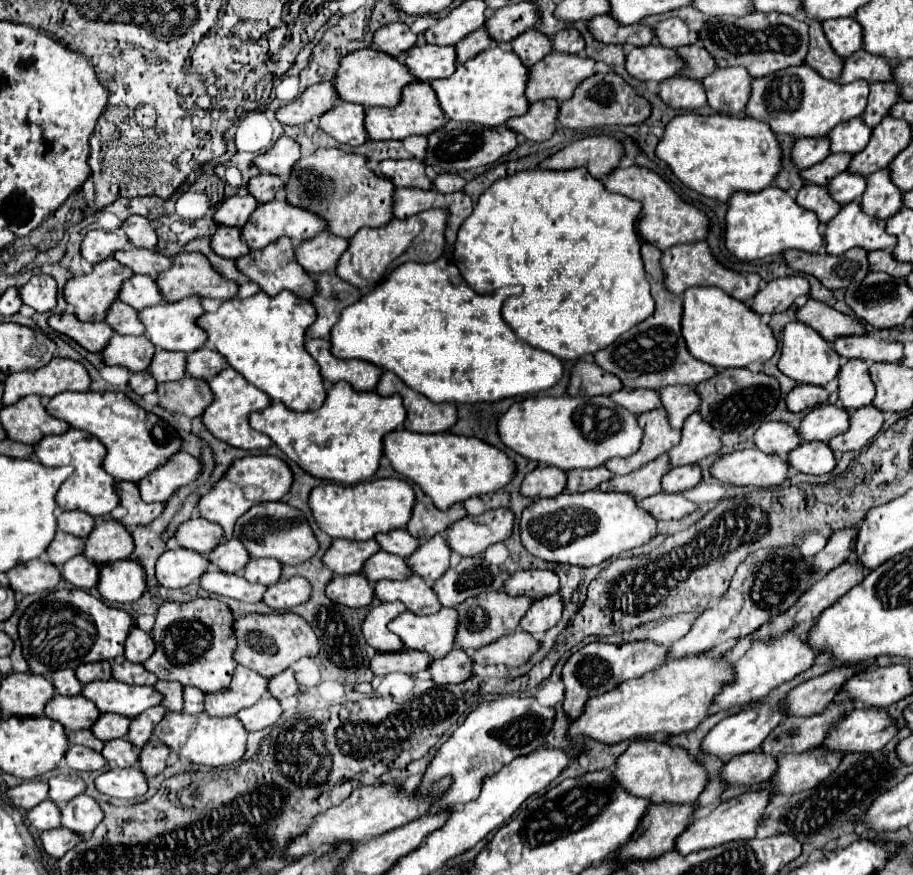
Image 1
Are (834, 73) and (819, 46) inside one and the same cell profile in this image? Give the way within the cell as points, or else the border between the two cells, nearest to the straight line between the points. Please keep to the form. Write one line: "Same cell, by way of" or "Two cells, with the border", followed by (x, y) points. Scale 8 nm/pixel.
Same cell, by way of (830, 58)

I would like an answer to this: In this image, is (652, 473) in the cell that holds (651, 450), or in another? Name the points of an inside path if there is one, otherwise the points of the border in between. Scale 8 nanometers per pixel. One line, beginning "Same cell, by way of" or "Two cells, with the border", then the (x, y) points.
Two cells, with the border (615, 475), (635, 472), (646, 464), (652, 463), (652, 460), (667, 454)

